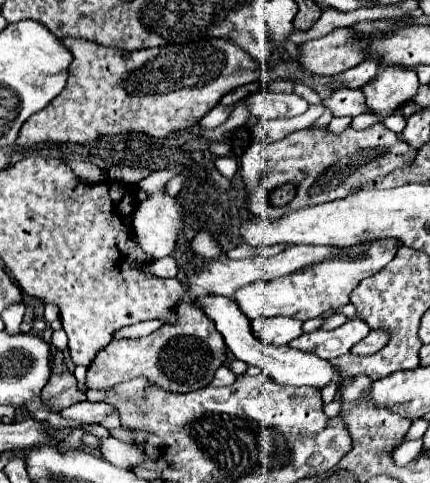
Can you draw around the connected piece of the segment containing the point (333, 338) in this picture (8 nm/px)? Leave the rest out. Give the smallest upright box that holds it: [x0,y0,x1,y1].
[288,318,370,360]

